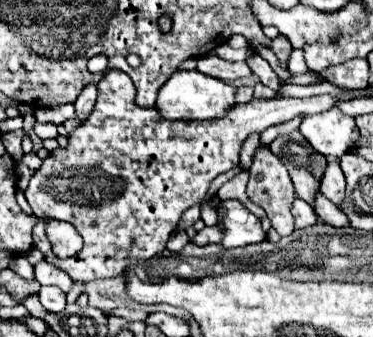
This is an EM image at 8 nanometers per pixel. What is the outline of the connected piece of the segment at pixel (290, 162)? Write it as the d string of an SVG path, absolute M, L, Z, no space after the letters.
M299 131L291 135L279 135L269 145L269 149L287 167L289 177L295 185L295 193L313 205L313 195L319 189L321 173L327 165L327 159L311 149L311 145Z

